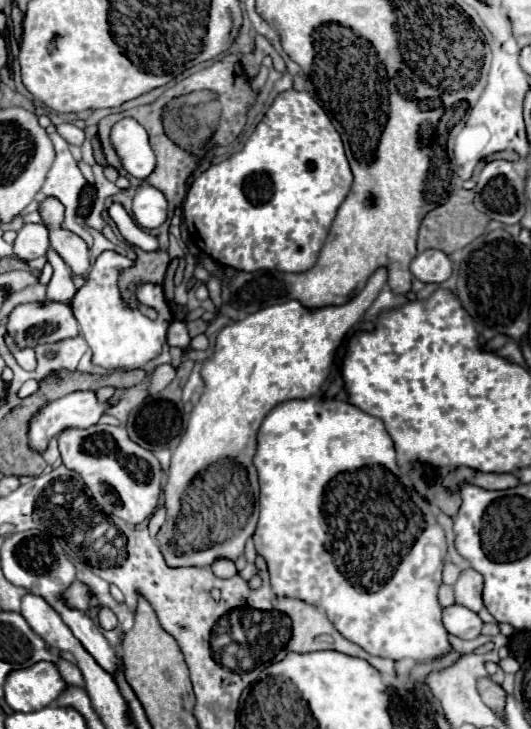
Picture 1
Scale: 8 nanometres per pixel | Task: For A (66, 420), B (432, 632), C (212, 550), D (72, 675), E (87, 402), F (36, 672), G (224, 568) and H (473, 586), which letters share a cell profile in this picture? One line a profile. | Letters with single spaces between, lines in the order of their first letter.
A E
B
C
D
F
G
H

